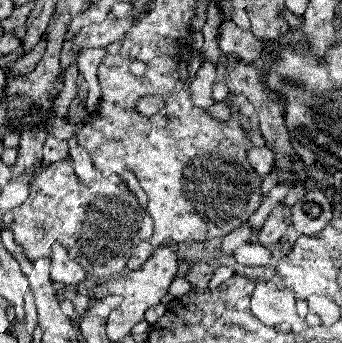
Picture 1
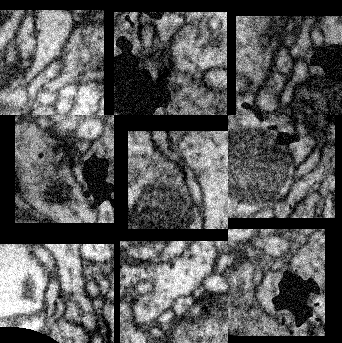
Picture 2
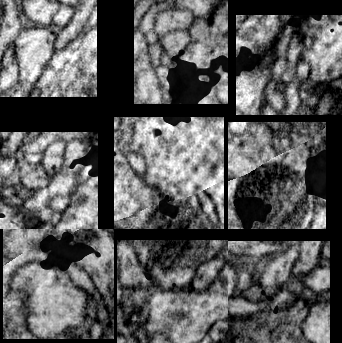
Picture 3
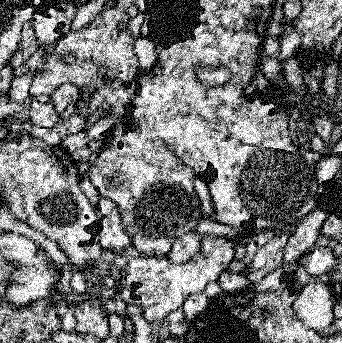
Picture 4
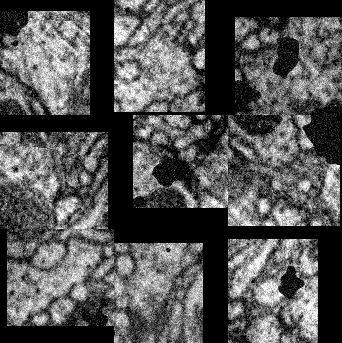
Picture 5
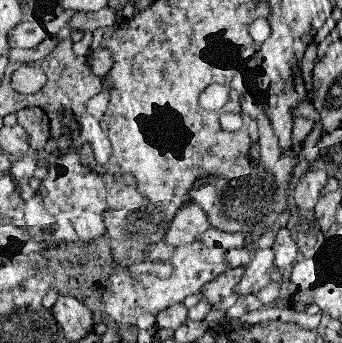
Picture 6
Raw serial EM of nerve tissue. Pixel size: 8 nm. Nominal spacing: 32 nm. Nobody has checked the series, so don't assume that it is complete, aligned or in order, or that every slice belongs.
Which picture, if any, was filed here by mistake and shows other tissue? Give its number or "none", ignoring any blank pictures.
none

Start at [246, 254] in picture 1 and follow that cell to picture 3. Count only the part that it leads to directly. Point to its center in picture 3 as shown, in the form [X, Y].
[324, 279]

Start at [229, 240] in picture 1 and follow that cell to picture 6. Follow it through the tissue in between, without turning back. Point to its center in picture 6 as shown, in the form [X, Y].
[223, 288]

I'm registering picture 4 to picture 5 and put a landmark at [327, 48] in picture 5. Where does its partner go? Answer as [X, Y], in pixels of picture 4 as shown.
[237, 16]

